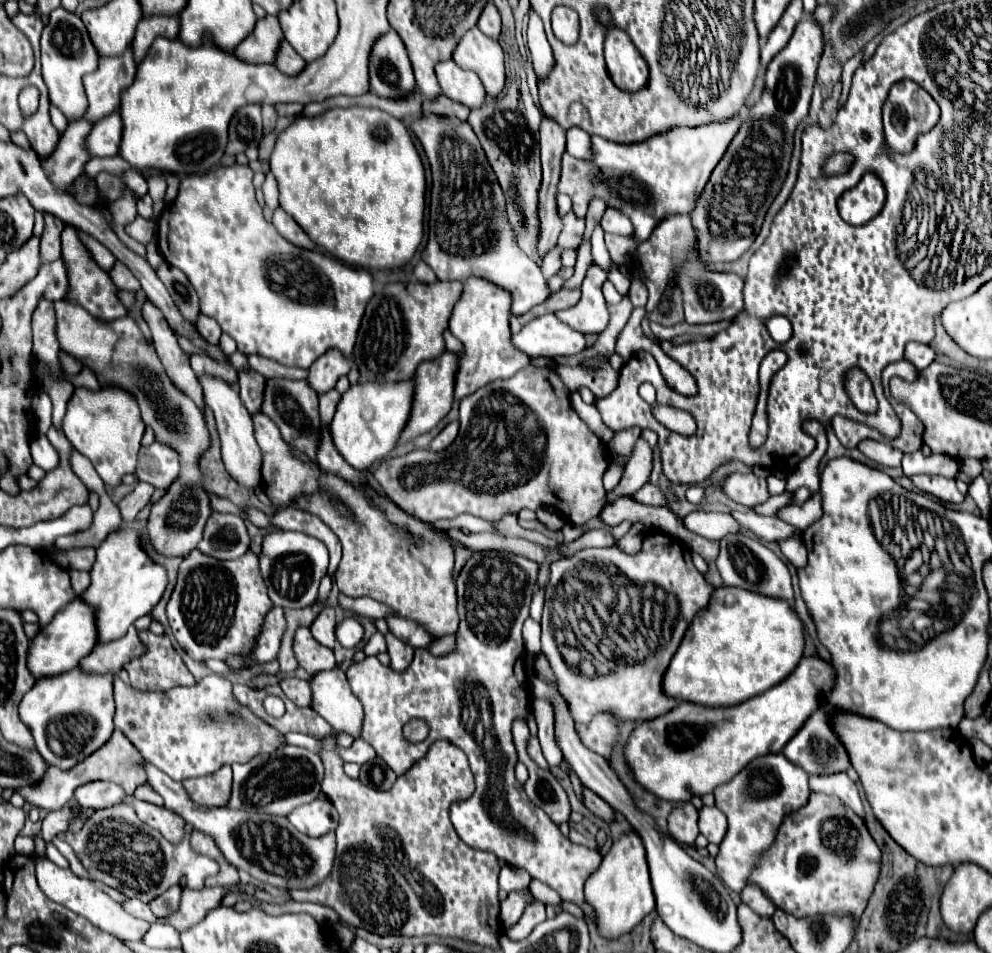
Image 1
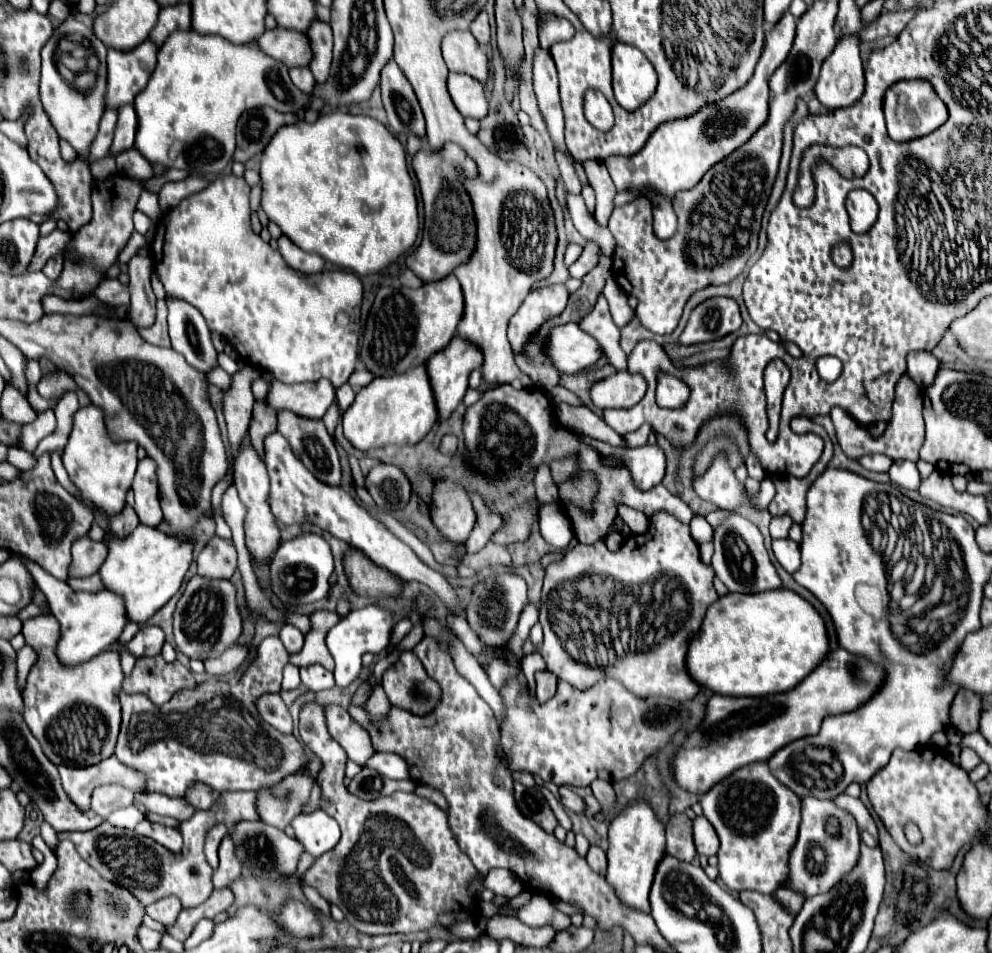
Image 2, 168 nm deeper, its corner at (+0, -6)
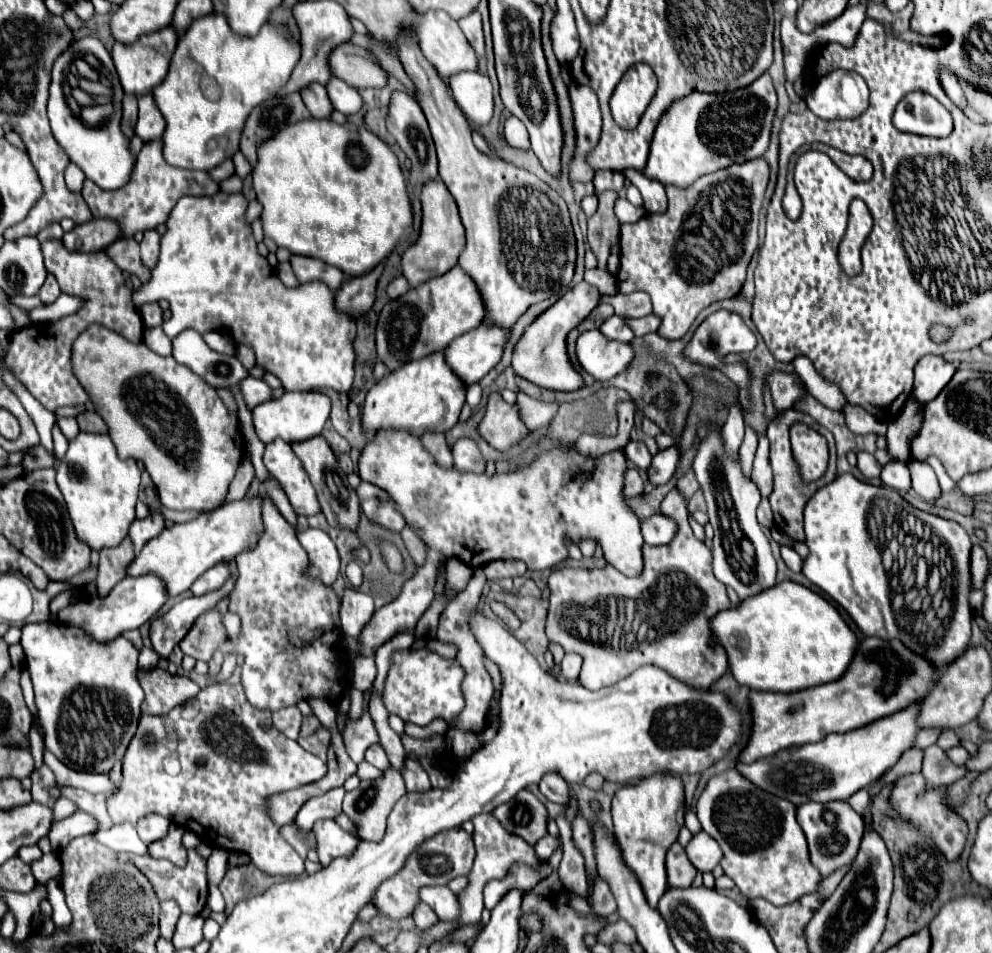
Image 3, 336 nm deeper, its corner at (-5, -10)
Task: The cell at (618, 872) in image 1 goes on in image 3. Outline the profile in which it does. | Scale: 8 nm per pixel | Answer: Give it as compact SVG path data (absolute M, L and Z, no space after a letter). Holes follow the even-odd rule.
M653 774L635 786L623 786L613 798L613 836L621 858L627 868L639 880L643 894L651 908L657 908L659 898L667 890L665 874L665 854L677 840L679 828L683 824L683 784L671 774Z

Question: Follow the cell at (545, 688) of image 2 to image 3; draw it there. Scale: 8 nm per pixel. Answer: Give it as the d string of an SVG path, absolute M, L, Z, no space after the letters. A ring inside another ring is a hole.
M565 654L561 662L561 678L565 680L575 680L581 670L581 658L577 654Z

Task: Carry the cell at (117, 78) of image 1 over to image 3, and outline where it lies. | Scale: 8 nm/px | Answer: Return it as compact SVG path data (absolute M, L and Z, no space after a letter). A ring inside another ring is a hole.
M167 26L155 34L147 34L129 46L115 42L111 56L113 56L113 62L115 62L115 68L117 68L117 74L119 74L125 94L141 98L143 94L149 94L159 82L163 82L163 78L169 70L169 62L171 62L175 46L177 46L177 34L171 26Z

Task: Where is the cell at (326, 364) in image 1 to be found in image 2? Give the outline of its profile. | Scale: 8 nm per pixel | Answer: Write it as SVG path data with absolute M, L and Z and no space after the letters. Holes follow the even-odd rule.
M278 380L270 384L266 404L274 408L276 412L290 410L296 416L308 418L308 420L322 420L326 410L334 402L334 386L330 382L308 382L300 386L286 386Z

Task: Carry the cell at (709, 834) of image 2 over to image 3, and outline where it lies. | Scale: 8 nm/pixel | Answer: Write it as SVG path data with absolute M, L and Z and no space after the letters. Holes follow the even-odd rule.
M697 832L691 842L685 848L691 864L699 870L699 872L711 872L719 860L721 860L721 846L715 842L715 838L711 838L709 834Z

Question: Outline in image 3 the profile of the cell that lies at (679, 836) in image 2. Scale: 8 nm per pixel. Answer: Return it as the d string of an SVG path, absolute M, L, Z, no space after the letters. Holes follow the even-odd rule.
M675 842L669 852L667 852L667 882L669 886L681 888L681 886L691 886L697 870L691 866L685 848Z

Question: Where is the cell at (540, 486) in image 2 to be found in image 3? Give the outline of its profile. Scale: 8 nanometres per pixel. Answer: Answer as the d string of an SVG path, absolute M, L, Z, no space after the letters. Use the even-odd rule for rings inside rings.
M671 446L671 448L665 448L665 450L659 450L653 460L651 460L651 466L647 468L647 478L653 486L663 486L667 484L673 474L675 474L675 468L677 468L677 462L679 462L679 448L677 446Z

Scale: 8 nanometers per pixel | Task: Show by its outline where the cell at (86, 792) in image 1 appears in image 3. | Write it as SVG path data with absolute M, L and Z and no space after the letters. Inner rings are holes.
M209 684L191 702L175 706L167 716L141 714L137 732L131 738L123 756L123 780L119 790L107 800L107 812L113 824L137 822L137 818L157 812L187 830L193 830L199 838L213 842L213 846L229 852L251 856L253 864L271 876L299 876L303 874L303 858L281 838L279 826L275 826L265 812L265 798L277 792L293 790L303 784L311 784L323 778L327 766L321 758L305 752L295 740L287 738L273 726L271 712L255 710L243 694L243 686Z

